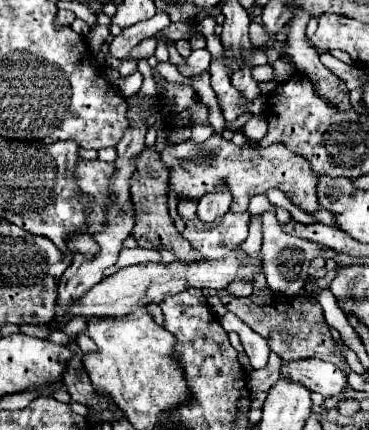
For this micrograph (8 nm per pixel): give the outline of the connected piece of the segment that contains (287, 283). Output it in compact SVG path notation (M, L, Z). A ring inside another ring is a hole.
M273 213L263 215L263 247L261 247L261 261L263 261L263 273L267 277L267 285L273 291L281 291L285 295L299 295L305 287L307 269L315 257L323 259L335 259L335 251L329 247L323 247L319 243L311 243L307 239L297 239L281 231L277 219Z

